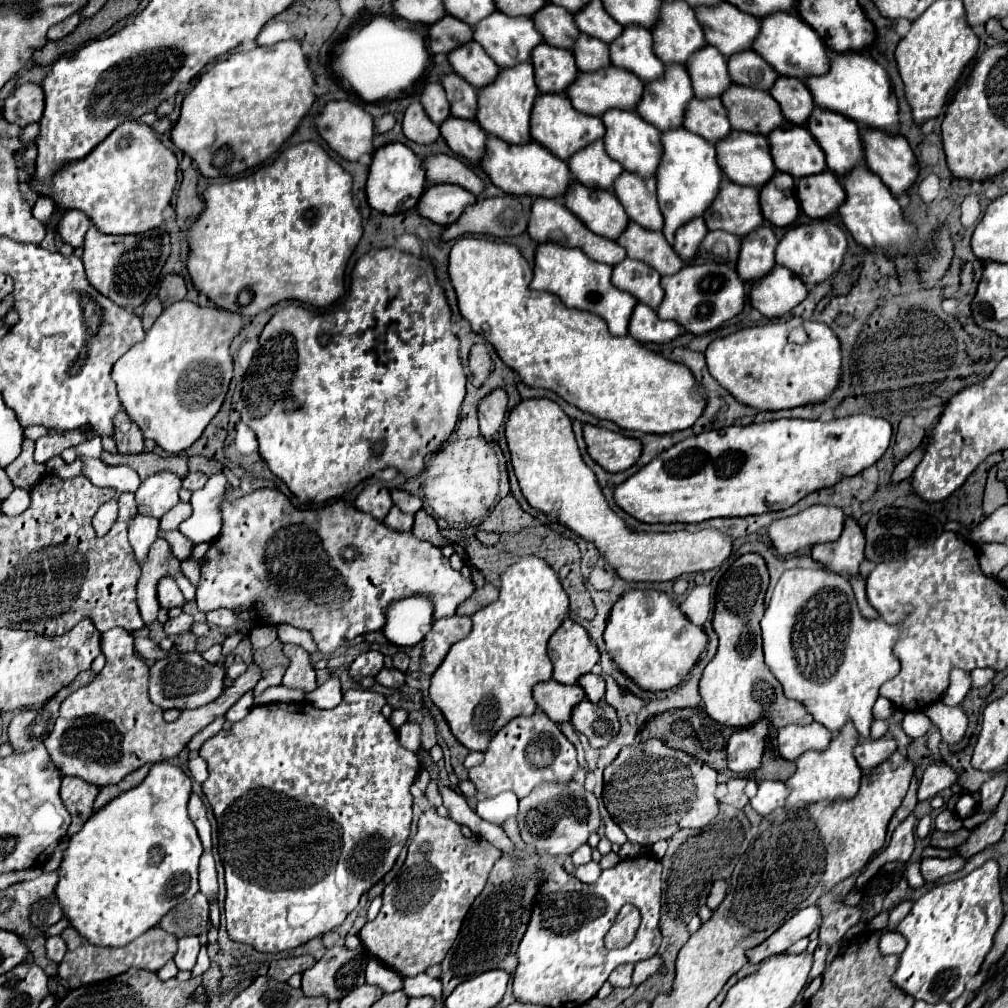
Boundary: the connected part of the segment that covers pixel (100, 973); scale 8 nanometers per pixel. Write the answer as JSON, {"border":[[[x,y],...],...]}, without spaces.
{"border":[[[67,927],[61,937],[67,943],[67,955],[59,965],[59,979],[69,987],[69,989],[77,989],[81,985],[89,985],[89,983],[97,983],[103,981],[107,977],[115,977],[123,971],[127,971],[129,967],[141,967],[141,969],[149,969],[149,971],[159,971],[167,961],[171,961],[175,957],[175,949],[177,949],[177,937],[163,931],[161,927],[153,927],[147,933],[143,933],[141,937],[137,937],[135,941],[131,941],[125,947],[93,947],[89,945],[73,927]]]}

